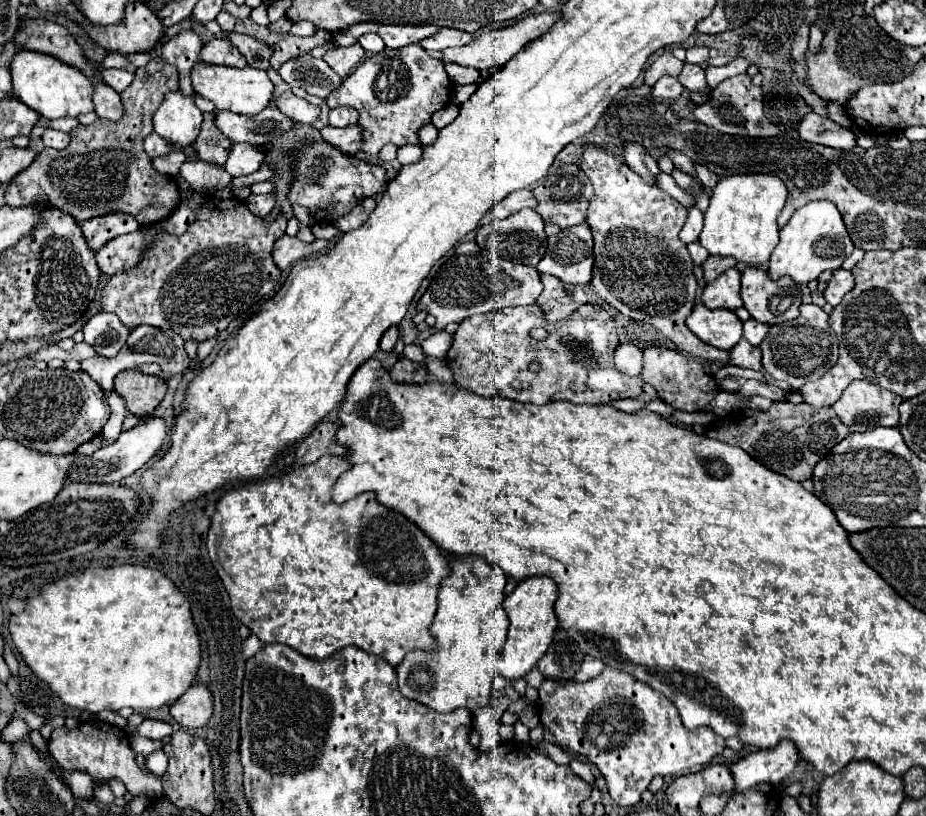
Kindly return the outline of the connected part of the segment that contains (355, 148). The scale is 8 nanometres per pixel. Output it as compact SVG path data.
M328 124L320 130L320 134L326 142L334 144L346 154L356 154L362 150L362 130L358 128L358 124L346 126L346 128L334 128Z

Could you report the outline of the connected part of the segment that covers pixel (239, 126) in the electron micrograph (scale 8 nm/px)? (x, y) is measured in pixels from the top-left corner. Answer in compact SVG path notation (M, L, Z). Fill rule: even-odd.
M268 106L256 116L240 116L234 112L218 110L214 116L214 124L232 142L248 142L262 146L284 134L292 126L292 120L286 118L278 108Z

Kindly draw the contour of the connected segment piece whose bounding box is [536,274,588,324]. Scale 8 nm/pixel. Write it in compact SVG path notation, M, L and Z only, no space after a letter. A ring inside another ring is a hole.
M540 274L540 276L542 276L544 290L538 296L536 304L538 308L542 308L542 314L546 316L548 324L564 320L568 314L572 314L576 308L588 302L584 288L562 284L562 280L554 276L546 276L546 274Z

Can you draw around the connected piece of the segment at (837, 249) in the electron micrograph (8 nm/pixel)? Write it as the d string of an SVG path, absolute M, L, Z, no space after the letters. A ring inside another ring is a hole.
M810 202L794 212L784 228L780 228L780 244L770 256L768 276L778 280L782 276L790 276L796 284L808 284L818 280L824 270L838 270L844 258L852 254L854 246L844 228L842 216L832 202Z

